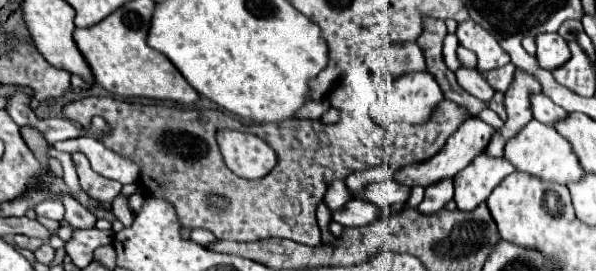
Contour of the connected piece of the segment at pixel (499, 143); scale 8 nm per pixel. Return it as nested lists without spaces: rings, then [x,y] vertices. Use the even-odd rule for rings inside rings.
[[[517,69],[511,89],[505,91],[505,105],[507,105],[507,121],[505,125],[491,137],[487,145],[489,157],[503,157],[503,145],[523,129],[531,117],[531,93],[539,93],[541,85],[529,73]]]

